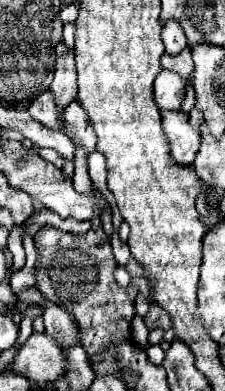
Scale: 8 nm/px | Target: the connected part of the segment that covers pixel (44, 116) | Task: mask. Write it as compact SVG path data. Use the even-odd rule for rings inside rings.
M49 92L37 96L37 98L31 102L29 114L33 116L33 120L41 122L43 126L65 132L65 124L63 124L61 120L57 120L57 108L53 108L53 98L51 98Z

